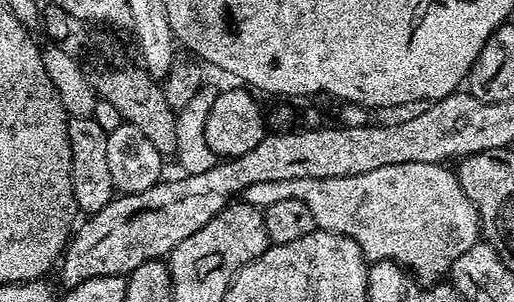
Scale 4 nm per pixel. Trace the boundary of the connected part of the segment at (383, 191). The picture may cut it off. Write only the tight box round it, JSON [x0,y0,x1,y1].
[242,162,481,284]

